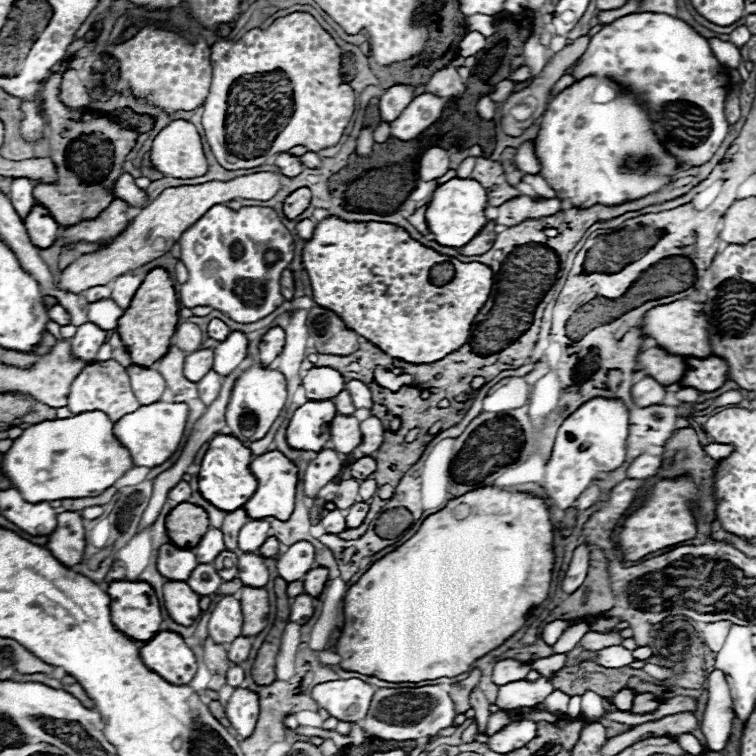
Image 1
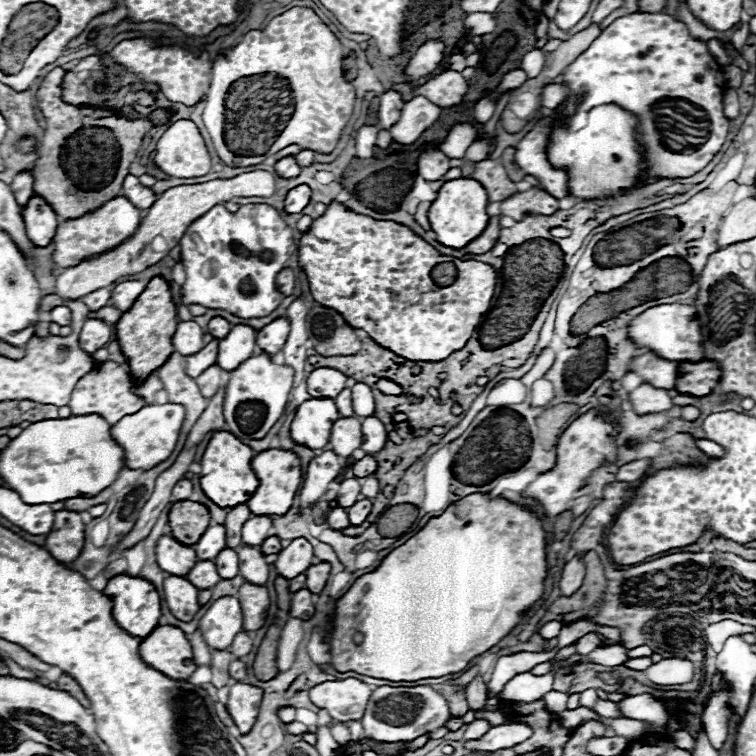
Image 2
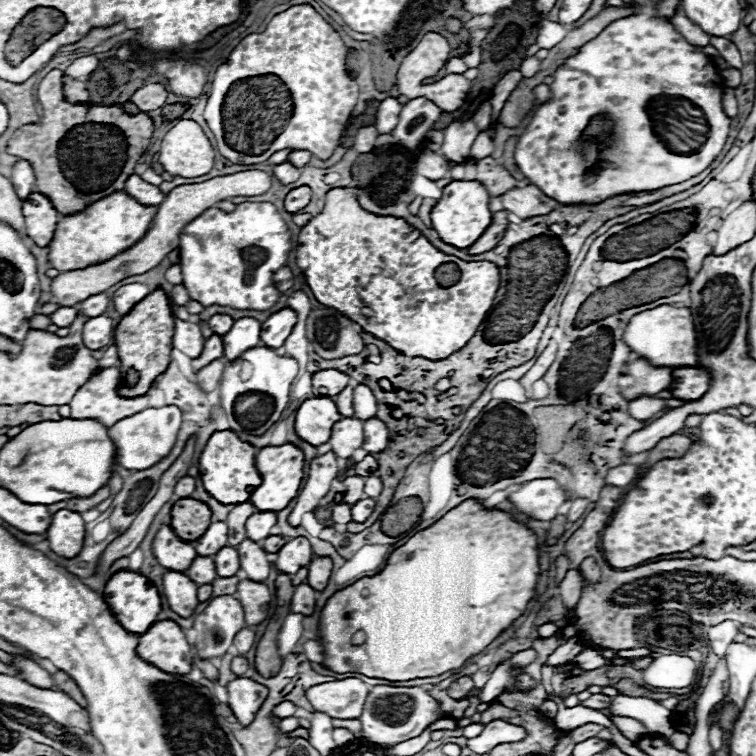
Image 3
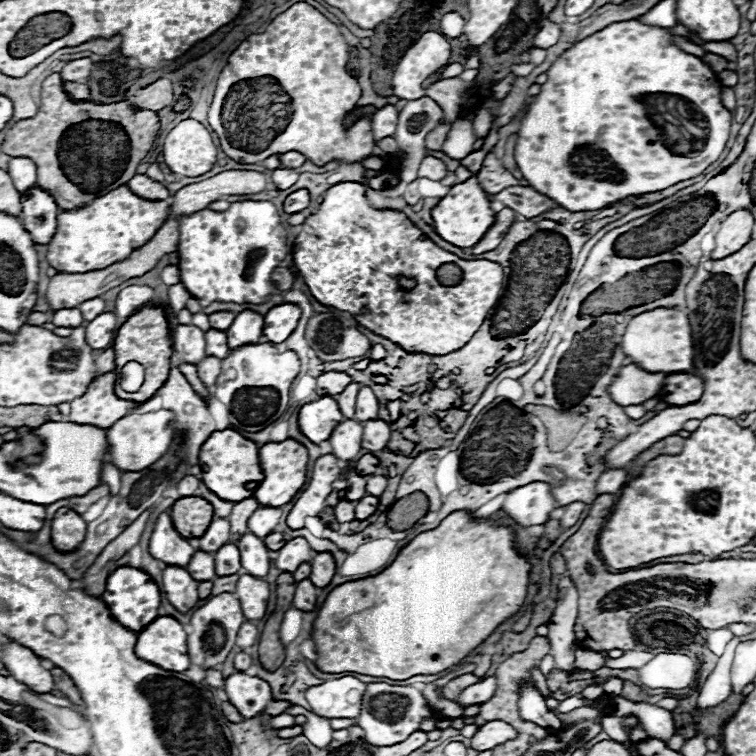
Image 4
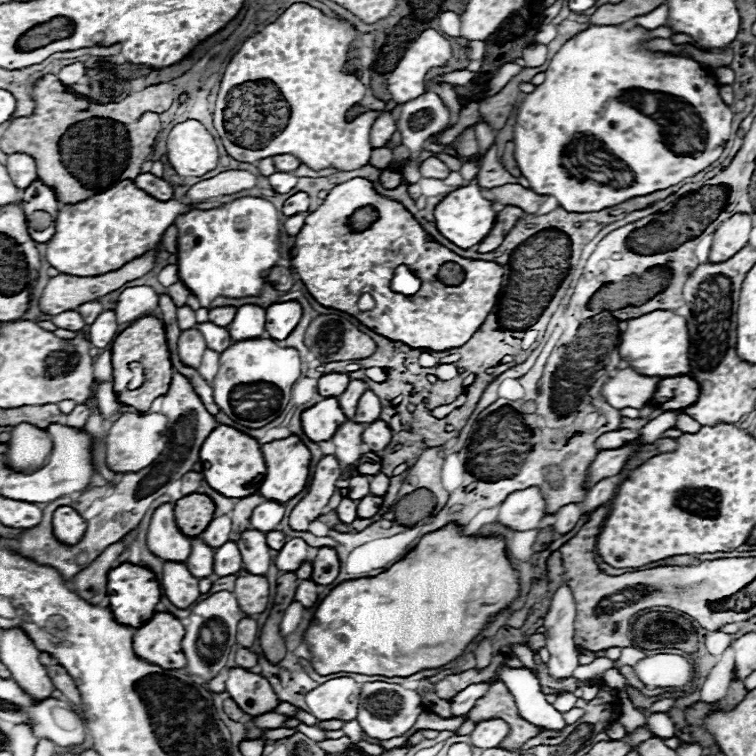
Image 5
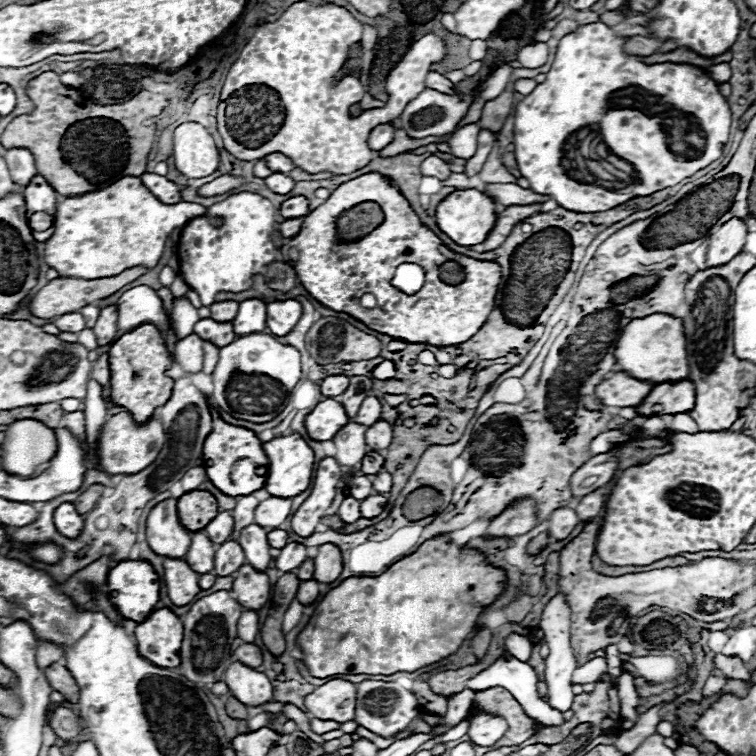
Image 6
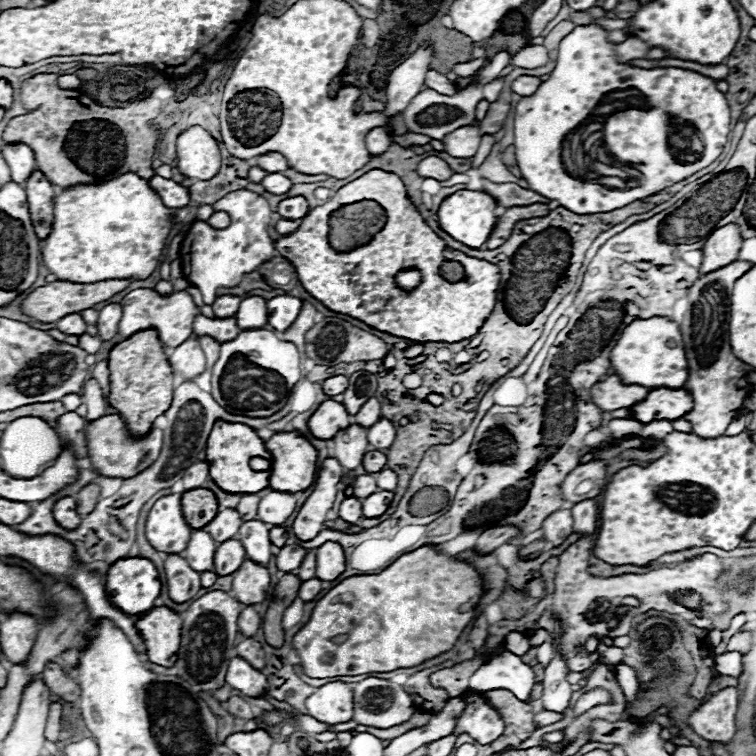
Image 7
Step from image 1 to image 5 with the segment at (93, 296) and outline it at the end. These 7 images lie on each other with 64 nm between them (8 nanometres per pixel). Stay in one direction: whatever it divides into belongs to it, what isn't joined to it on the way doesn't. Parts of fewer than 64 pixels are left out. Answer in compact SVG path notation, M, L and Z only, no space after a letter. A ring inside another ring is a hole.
M92 300L92 302L86 302L86 304L80 304L76 310L82 312L82 318L86 320L88 326L90 326L90 324L92 324L92 322L104 312L104 308L102 308L102 304L100 304L98 300Z

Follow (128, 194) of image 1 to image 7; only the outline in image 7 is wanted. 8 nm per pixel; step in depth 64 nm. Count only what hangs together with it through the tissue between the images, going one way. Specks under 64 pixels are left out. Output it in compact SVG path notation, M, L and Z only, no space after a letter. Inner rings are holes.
M152 176L148 180L148 184L162 198L162 202L168 208L180 208L180 206L186 206L190 202L188 190L174 180L168 180L168 178L162 178L162 176Z

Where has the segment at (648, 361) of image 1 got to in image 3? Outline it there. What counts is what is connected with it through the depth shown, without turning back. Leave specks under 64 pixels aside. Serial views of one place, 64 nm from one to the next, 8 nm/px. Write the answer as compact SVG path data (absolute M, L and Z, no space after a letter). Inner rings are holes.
M642 358L630 362L626 366L626 374L636 378L636 386L622 392L628 400L640 394L658 394L662 390L668 390L672 380L672 368L654 368L648 360Z

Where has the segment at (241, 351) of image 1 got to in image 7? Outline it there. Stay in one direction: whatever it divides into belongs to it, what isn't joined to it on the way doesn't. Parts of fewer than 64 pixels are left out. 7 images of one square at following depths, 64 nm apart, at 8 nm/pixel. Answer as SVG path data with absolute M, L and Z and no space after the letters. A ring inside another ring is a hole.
M248 296L240 302L240 308L236 312L236 324L240 330L254 330L264 328L268 324L266 314L266 300L260 296Z

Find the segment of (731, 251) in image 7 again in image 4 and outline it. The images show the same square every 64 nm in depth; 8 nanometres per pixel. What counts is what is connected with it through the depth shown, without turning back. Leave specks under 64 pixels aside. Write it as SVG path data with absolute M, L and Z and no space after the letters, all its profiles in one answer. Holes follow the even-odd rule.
M742 208L742 210L732 212L722 222L716 234L716 248L712 250L712 258L718 260L728 254L734 254L752 238L752 228L754 228L754 216L750 210Z

